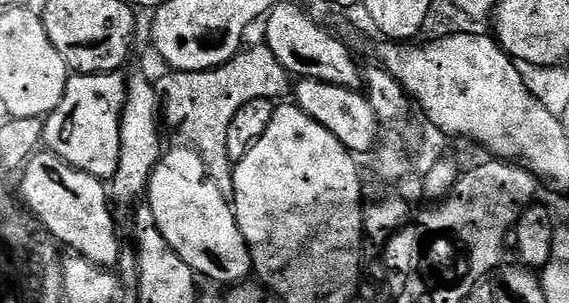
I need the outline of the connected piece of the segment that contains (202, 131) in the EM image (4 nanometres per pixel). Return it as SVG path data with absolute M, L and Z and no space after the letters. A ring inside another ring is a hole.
M258 43L249 49L243 48L234 54L233 57L213 66L204 69L191 69L189 71L170 71L170 74L160 83L160 101L164 106L164 121L170 125L175 125L183 133L185 140L202 157L204 167L220 187L220 195L230 199L234 196L234 165L232 157L230 161L230 145L226 142L228 138L228 126L234 120L236 103L245 102L250 99L253 93L266 93L269 89L274 89L277 85L282 85L288 80L288 74L283 69L282 64L276 59L276 55L265 44Z

